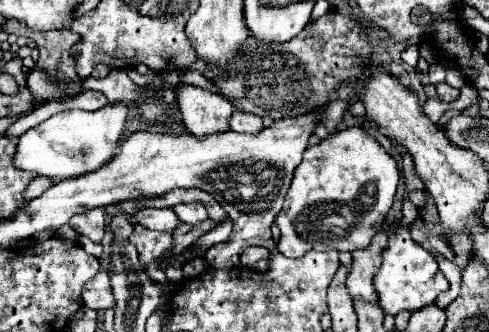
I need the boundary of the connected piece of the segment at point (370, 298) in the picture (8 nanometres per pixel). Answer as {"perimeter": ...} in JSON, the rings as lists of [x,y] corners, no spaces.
{"perimeter":[[[386,231],[374,235],[372,243],[366,249],[352,253],[354,265],[346,279],[346,289],[352,299],[362,299],[366,303],[380,305],[372,279],[380,267],[380,249],[384,249],[384,241],[386,241]]]}

